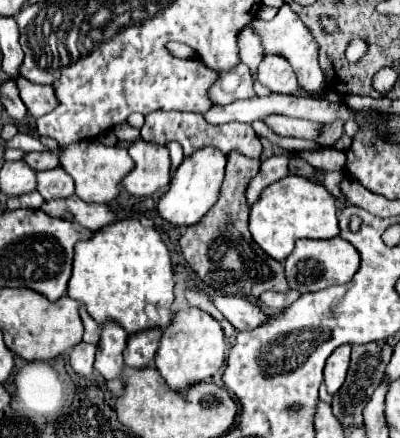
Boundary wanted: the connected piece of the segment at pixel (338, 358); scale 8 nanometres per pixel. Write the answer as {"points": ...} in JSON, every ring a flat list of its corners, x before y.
{"points":[[341,345,327,359,325,385,327,385,329,395,335,395,339,391,339,387,343,385,343,381,345,381,345,375,347,375,347,369,349,369,349,353,351,353,351,347]]}

